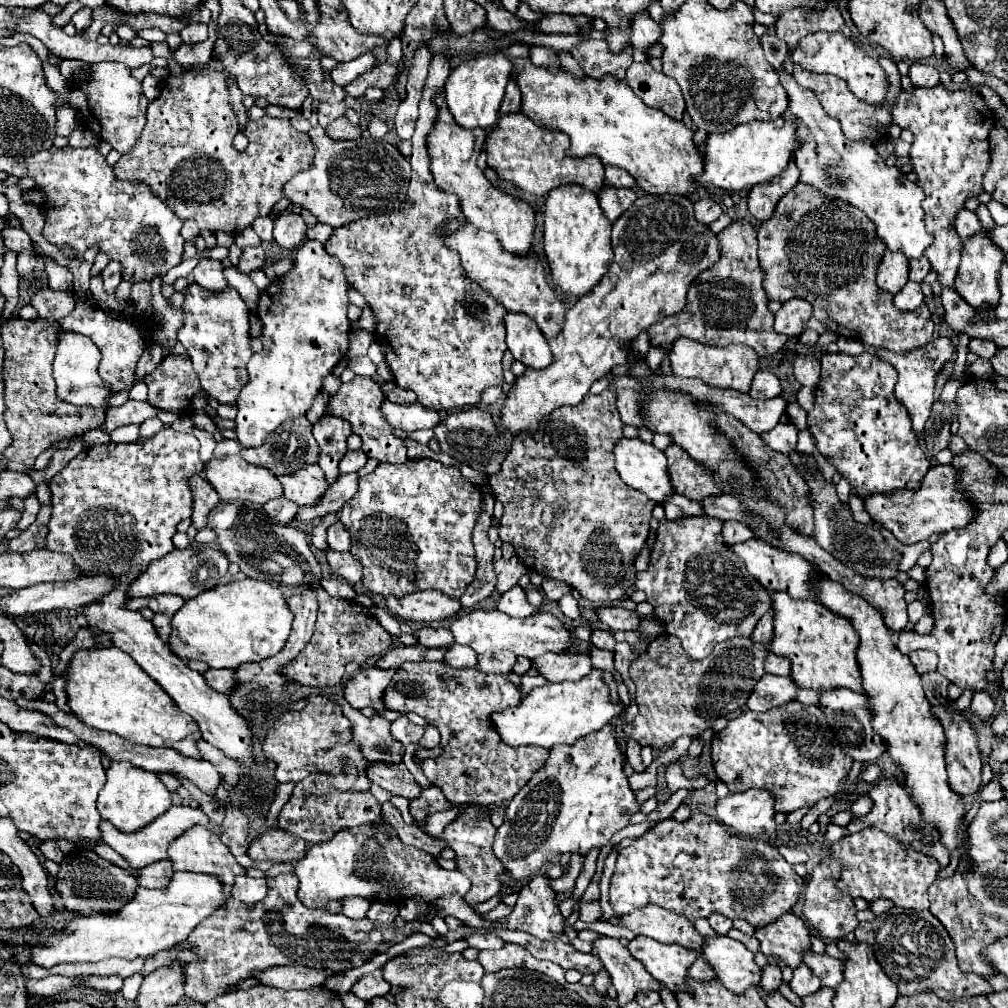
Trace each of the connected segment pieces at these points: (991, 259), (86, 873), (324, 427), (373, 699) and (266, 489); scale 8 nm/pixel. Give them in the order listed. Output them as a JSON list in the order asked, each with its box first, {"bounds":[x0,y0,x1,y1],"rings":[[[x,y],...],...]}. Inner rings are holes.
[{"bounds":[956,228,1004,308],"rings":[[[984,228],[980,234],[970,236],[970,240],[962,240],[962,260],[956,276],[956,290],[958,294],[972,306],[980,308],[986,302],[992,302],[992,306],[998,302],[998,272],[1004,260],[1004,252],[990,240],[990,230]]]},{"bounds":[54,854,138,916],"rings":[[[70,854],[60,864],[54,888],[60,892],[66,910],[88,916],[88,914],[110,914],[122,908],[126,902],[132,900],[138,882],[128,870],[118,868],[96,854]]]},{"bounds":[312,416,352,482],"rings":[[[322,416],[312,430],[318,446],[320,446],[320,458],[318,464],[326,474],[328,482],[334,482],[338,478],[338,462],[346,454],[346,438],[352,434],[350,424],[336,416]]]},{"bounds":[344,668,396,714],"rings":[[[372,668],[354,676],[346,686],[344,698],[358,710],[364,706],[372,706],[378,714],[382,714],[386,710],[386,706],[382,704],[382,692],[388,688],[394,672],[396,672],[394,668],[390,670]]]},{"bounds":[206,456,282,506],"rings":[[[226,456],[224,460],[212,458],[206,464],[206,478],[224,502],[238,502],[240,500],[240,502],[252,502],[252,504],[262,506],[268,500],[282,496],[282,484],[270,470],[266,470],[262,466],[248,464],[240,456]]]}]

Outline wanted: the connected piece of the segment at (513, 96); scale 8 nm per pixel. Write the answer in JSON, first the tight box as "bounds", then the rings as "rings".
{"bounds":[500,80,522,114],"rings":[[[514,80],[508,82],[508,88],[506,88],[506,96],[504,96],[504,102],[502,102],[502,108],[500,108],[500,114],[508,114],[508,112],[520,112],[520,102],[522,102],[522,96],[518,92],[518,86]]]}

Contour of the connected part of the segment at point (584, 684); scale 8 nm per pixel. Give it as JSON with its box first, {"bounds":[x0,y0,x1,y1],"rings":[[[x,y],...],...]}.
{"bounds":[492,670,624,748],"rings":[[[592,670],[578,682],[560,682],[560,684],[544,684],[534,688],[530,694],[522,698],[522,704],[516,708],[508,708],[492,716],[492,722],[508,746],[524,746],[536,744],[544,748],[552,748],[554,744],[572,746],[576,740],[598,732],[606,726],[614,716],[624,712],[622,702],[612,702],[610,688],[604,682],[600,670]]]}

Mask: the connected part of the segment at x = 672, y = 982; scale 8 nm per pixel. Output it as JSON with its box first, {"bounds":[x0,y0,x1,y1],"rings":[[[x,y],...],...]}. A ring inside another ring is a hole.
{"bounds":[628,936,698,994],"rings":[[[636,936],[630,940],[628,950],[646,966],[654,980],[666,986],[670,992],[692,994],[692,988],[686,984],[686,976],[690,964],[698,958],[696,950],[686,950],[678,944],[660,944],[648,936]]]}

